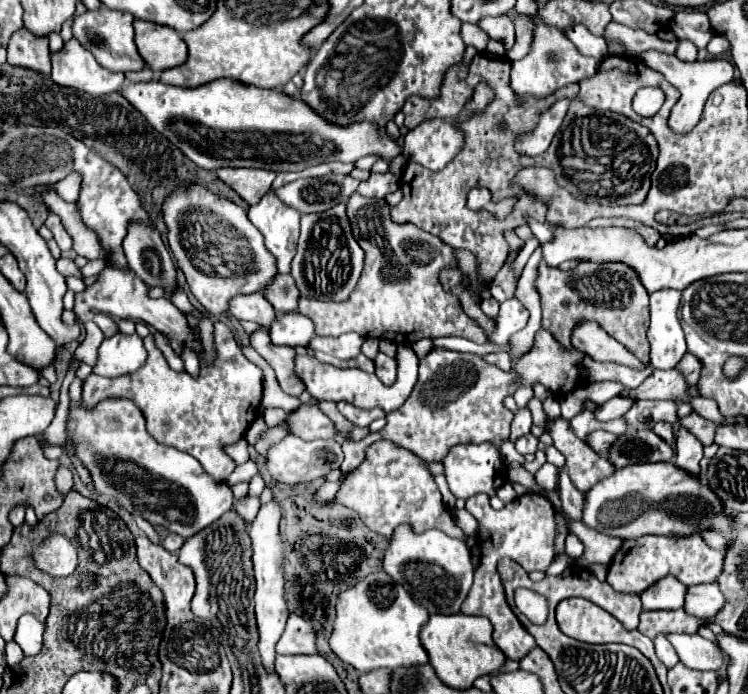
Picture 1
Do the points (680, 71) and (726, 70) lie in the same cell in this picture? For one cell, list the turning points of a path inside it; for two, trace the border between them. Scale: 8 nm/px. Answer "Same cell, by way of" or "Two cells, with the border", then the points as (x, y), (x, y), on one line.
Same cell, by way of (704, 75)

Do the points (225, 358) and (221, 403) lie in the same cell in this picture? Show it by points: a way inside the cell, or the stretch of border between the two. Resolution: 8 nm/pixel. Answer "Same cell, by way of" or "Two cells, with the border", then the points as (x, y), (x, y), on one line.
Same cell, by way of (228, 389)

